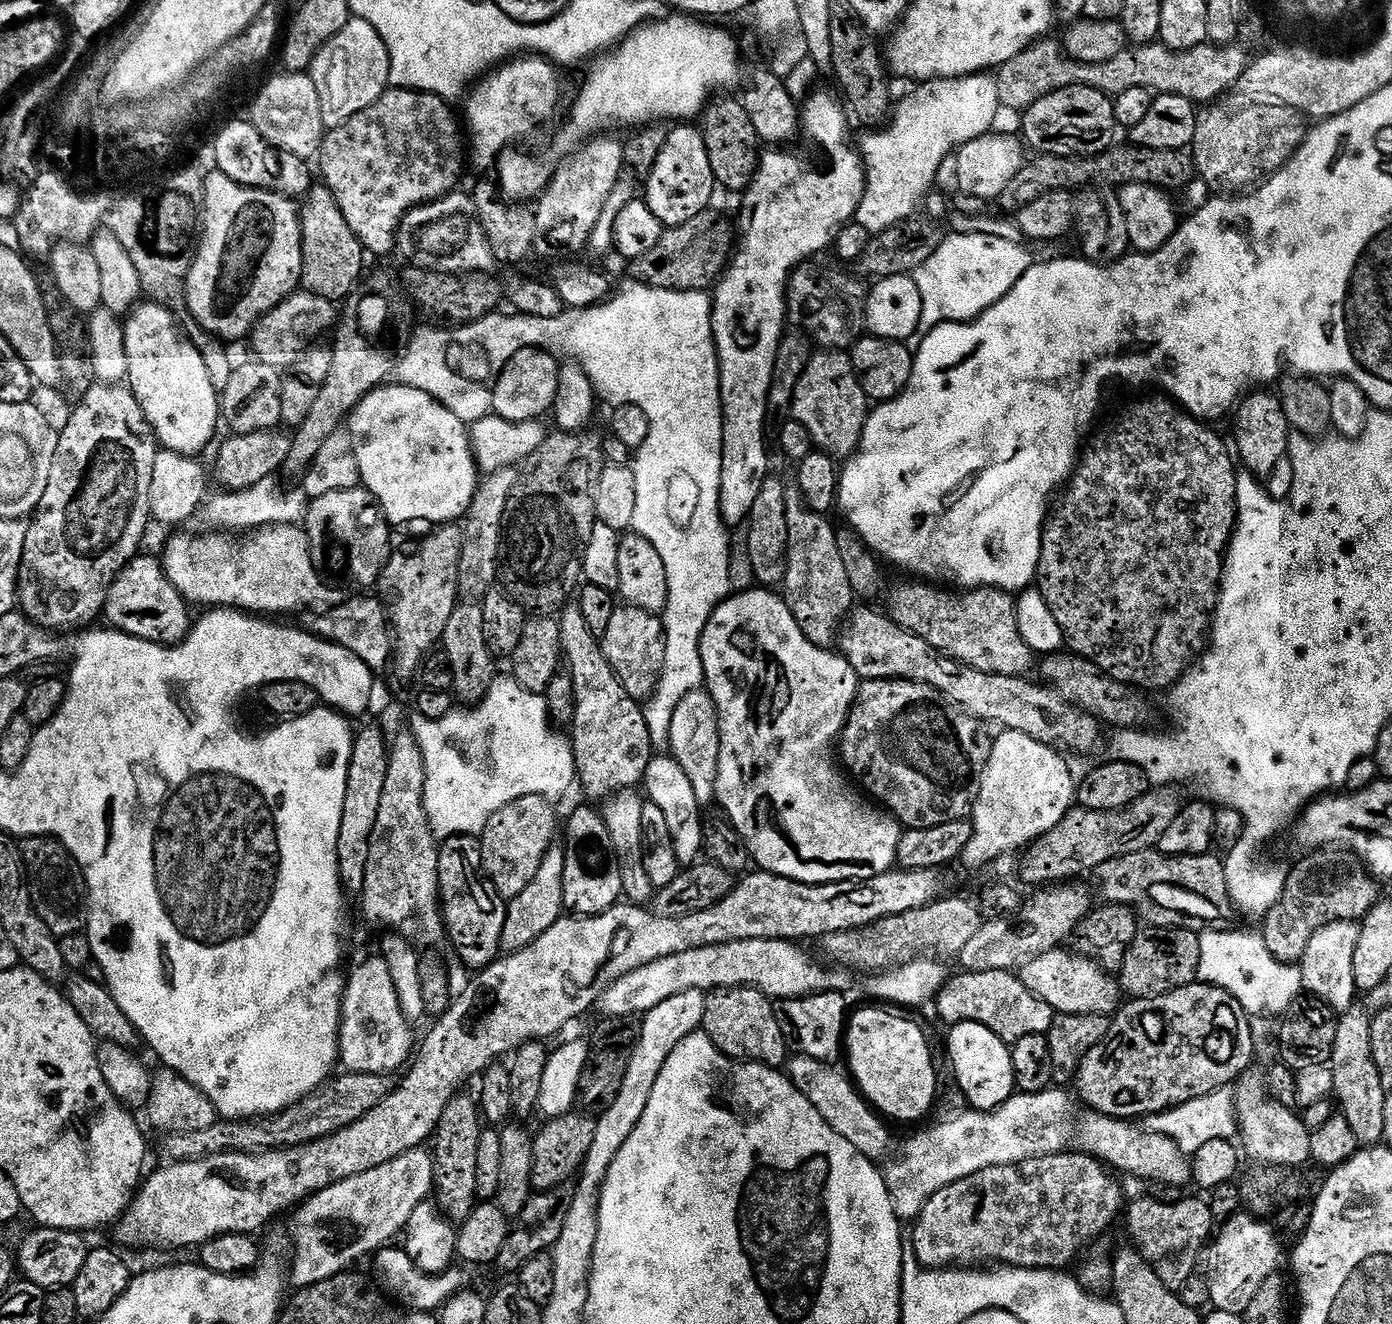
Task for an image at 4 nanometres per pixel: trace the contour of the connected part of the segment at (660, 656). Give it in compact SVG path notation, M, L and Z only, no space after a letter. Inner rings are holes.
M617 606L614 610L614 618L610 618L610 626L606 626L606 634L602 638L606 662L610 662L614 674L635 700L647 701L660 681L667 641L664 621L657 613L631 606Z

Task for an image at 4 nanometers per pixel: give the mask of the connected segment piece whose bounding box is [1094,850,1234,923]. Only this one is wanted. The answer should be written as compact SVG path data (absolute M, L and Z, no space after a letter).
M1159 850L1135 852L1114 858L1095 869L1094 876L1100 879L1100 892L1107 903L1121 904L1133 909L1134 896L1140 896L1144 888L1166 886L1168 890L1196 896L1218 910L1218 923L1229 923L1234 915L1234 905L1226 884L1225 861L1216 854L1207 856L1167 856Z

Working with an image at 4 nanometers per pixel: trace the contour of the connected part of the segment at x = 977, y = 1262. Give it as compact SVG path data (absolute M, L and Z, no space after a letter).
M1082 1152L1060 1153L1057 1156L1046 1156L1023 1161L1021 1164L998 1166L997 1168L984 1169L980 1173L972 1174L962 1181L956 1181L950 1186L934 1193L920 1212L915 1221L916 1229L910 1236L910 1248L917 1252L917 1265L920 1266L953 1266L956 1268L978 1268L984 1262L989 1264L1024 1267L1026 1269L1050 1269L1061 1271L1070 1268L1070 1264L1096 1239L1098 1239L1112 1224L1111 1220L1121 1219L1126 1208L1126 1195L1121 1181L1111 1176L1113 1173L1094 1156Z

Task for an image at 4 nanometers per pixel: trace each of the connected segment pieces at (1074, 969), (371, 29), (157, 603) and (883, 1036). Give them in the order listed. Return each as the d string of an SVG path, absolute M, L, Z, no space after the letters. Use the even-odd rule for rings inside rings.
M1059 947L1050 953L1042 954L1040 958L1035 958L1034 962L1019 970L1020 981L1035 996L1042 998L1042 1002L1049 1004L1055 1013L1066 1015L1115 1013L1121 1007L1121 993L1109 991L1106 996L1096 996L1096 984L1107 985L1109 973L1105 972L1095 960L1090 960L1072 950L1064 951L1063 947Z
M357 18L349 20L348 25L337 36L332 37L330 43L320 48L310 69L321 97L328 98L331 92L345 92L349 102L357 104L355 107L360 110L369 108L388 91L388 74L392 71L388 48L378 30L370 22ZM332 48L336 51L333 60Z
M137 554L119 569L120 577L111 581L102 609L103 619L108 619L113 629L125 632L139 640L155 644L179 644L194 627L193 617L188 617L189 601L168 581L164 565L152 556Z
M860 1008L851 1013L850 1019L846 1025L846 1060L852 1067L850 1071L851 1079L854 1081L857 1089L862 1093L869 1104L875 1106L885 1117L893 1116L896 1120L920 1120L932 1108L932 1103L936 1100L936 1068L932 1065L932 1052L928 1049L928 1040L924 1037L924 1032L912 1020L907 1020L904 1016L895 1016L892 1012L883 1012L880 1008Z

